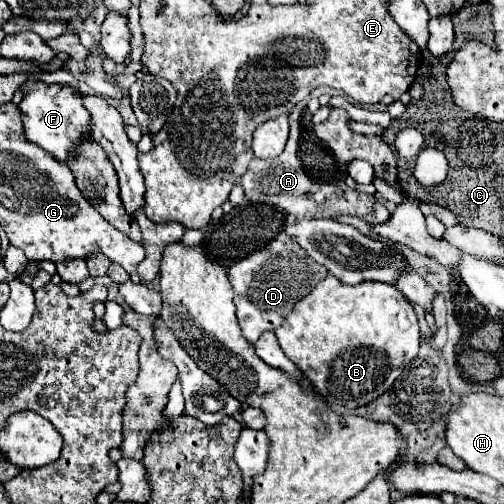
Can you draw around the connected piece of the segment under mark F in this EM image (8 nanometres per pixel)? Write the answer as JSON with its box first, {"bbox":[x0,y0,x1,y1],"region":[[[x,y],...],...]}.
{"bbox":[19,81,89,163],"region":[[[29,81],[21,87],[23,101],[19,103],[21,119],[25,125],[25,137],[37,143],[47,153],[57,157],[57,161],[67,163],[73,159],[73,147],[83,135],[89,133],[89,113],[81,105],[77,89],[67,85],[45,85],[41,81]]]}

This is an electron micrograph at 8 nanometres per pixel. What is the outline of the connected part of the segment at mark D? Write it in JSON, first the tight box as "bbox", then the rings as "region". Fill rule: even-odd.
{"bbox":[229,233,325,343],"region":[[[281,233],[265,249],[237,261],[229,269],[229,281],[235,289],[233,301],[237,305],[237,319],[247,341],[255,343],[261,333],[277,329],[293,311],[295,301],[303,299],[309,289],[325,277],[325,267],[317,265],[287,233]]]}

